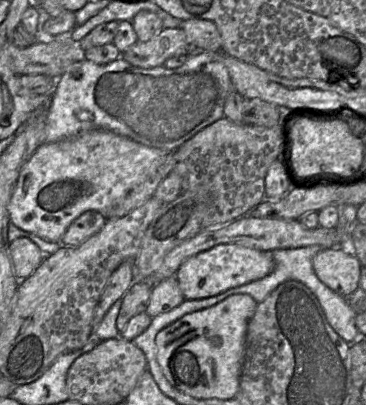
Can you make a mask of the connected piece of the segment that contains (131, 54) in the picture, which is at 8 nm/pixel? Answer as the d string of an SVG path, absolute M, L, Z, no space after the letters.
M163 28L158 34L146 42L137 41L124 52L121 58L130 64L143 69L162 66L165 61L176 55L192 55L197 51L195 45L189 40L181 28Z

